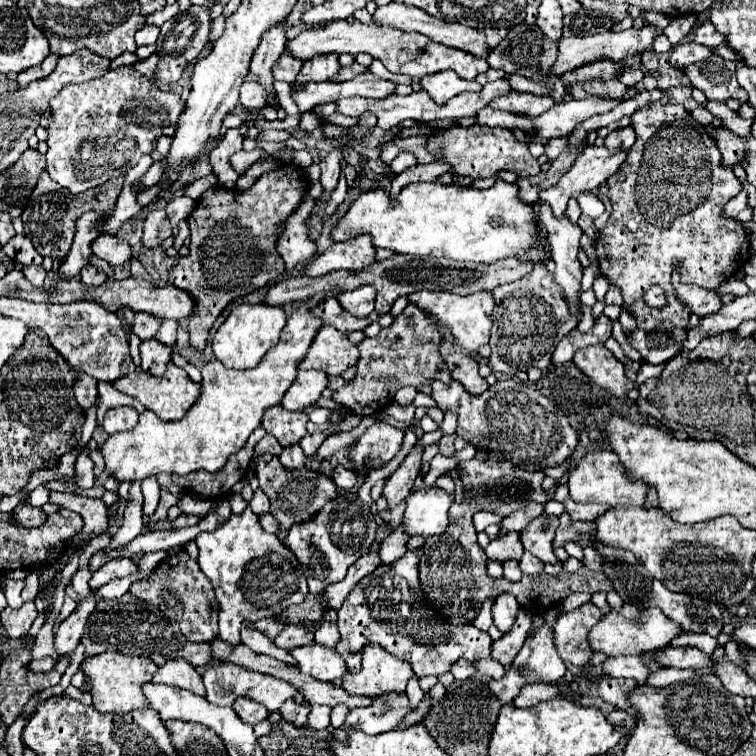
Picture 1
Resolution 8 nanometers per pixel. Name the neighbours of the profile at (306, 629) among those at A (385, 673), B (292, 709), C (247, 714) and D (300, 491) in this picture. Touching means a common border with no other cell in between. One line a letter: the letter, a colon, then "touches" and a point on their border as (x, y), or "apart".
A: apart
B: apart
C: apart
D: apart

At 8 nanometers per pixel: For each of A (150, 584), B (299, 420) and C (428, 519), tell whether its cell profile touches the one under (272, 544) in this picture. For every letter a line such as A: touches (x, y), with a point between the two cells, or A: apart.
A: touches (214, 594)
B: apart
C: apart

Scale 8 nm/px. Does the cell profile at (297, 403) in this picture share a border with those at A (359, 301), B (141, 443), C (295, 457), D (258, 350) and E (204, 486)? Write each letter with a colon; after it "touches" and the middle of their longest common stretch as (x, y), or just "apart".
A: apart
B: touches (289, 386)
C: apart
D: apart
E: apart

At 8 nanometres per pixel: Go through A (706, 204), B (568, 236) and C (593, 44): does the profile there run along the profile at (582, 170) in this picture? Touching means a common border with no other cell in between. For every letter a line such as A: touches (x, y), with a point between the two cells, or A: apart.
A: touches (617, 168)
B: touches (552, 210)
C: apart

